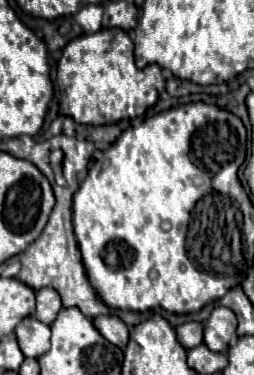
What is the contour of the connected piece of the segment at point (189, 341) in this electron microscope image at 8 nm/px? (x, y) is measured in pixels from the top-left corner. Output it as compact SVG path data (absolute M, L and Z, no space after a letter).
M195 321L183 323L183 325L179 325L175 331L177 331L179 343L181 343L185 349L193 349L193 347L197 347L197 345L203 343L203 325L201 325L201 323L195 323Z

